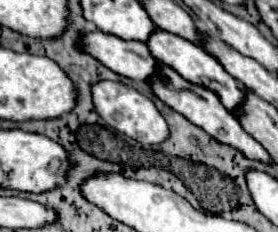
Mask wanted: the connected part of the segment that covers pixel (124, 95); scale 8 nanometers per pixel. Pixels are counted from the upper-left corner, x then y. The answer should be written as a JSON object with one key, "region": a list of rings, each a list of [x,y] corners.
{"region":[[[100,80],[100,82],[92,84],[90,92],[92,92],[92,102],[94,102],[98,116],[108,126],[116,128],[118,132],[122,132],[142,144],[158,144],[158,142],[162,142],[162,138],[166,138],[166,134],[168,134],[166,120],[162,118],[162,114],[158,112],[158,108],[154,106],[154,102],[148,96],[140,94],[138,90],[134,90],[122,82],[110,82],[110,80]]]}

